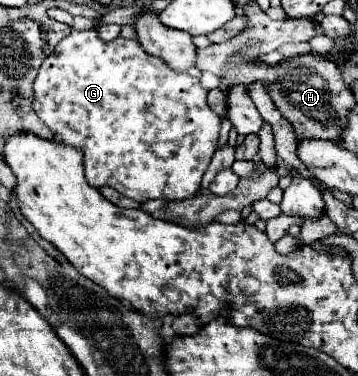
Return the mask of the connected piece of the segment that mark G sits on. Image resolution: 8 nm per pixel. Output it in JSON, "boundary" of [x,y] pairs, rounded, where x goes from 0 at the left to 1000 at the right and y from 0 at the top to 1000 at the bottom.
{"boundary":[[[204,77],[198,93],[187,104],[176,104],[154,125],[154,136],[120,162],[120,173],[109,184],[109,199],[103,199],[98,221],[92,221],[92,290],[109,306],[109,316],[148,348],[148,359],[170,380],[198,386],[198,391],[232,402],[237,471],[243,471],[249,492],[260,492],[265,503],[277,503],[288,492],[304,492],[321,508],[332,508],[338,519],[366,524],[366,529],[377,529],[388,540],[405,540],[416,529],[472,529],[472,535],[489,535],[489,529],[528,529],[528,524],[539,524],[556,508],[561,471],[567,471],[567,460],[578,455],[578,444],[589,434],[589,418],[601,407],[606,370],[612,370],[612,343],[617,343],[617,316],[612,316],[612,306],[601,295],[584,290],[584,279],[578,279],[578,242],[561,231],[550,205],[539,205],[528,194],[483,194],[483,189],[472,189],[472,178],[461,178],[461,168],[450,168],[450,157],[427,157],[427,146],[411,146],[405,130],[394,125],[394,114],[383,114],[383,104],[327,98],[327,104],[299,114],[299,109],[277,104],[265,77],[249,77],[249,82]]]}

